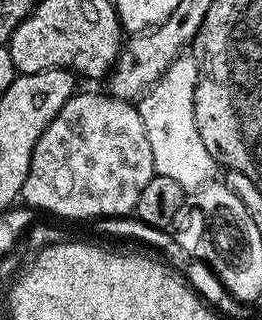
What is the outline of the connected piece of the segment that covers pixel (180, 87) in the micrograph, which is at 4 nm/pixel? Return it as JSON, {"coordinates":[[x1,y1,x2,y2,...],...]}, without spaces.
{"coordinates":[[193,55,177,56,166,73,150,87,149,92,137,101,136,107,148,134,148,146,152,146,152,162,155,173,164,178,173,178,187,190,206,187,215,179,216,162,208,154,208,146,196,130,194,95,198,81,198,62]]}

